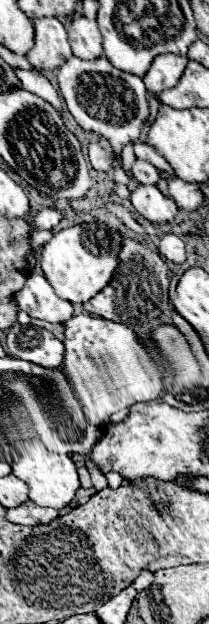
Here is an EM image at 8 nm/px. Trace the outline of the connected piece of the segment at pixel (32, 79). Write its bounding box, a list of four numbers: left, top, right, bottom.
[16,69,62,111]

